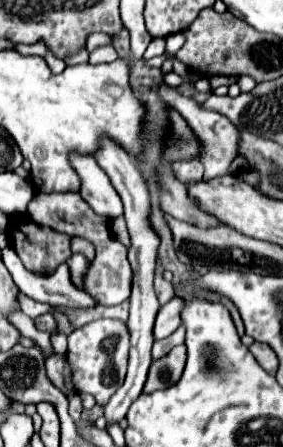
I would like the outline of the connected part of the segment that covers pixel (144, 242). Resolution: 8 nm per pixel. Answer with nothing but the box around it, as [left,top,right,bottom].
[96,139,160,423]

